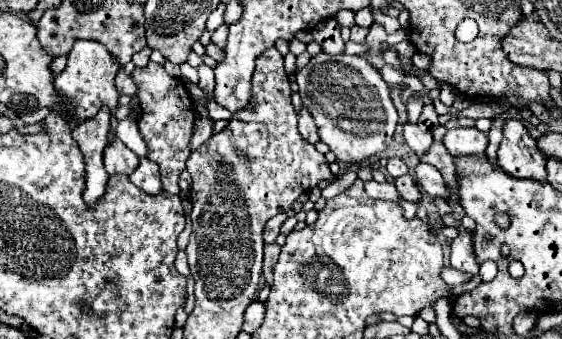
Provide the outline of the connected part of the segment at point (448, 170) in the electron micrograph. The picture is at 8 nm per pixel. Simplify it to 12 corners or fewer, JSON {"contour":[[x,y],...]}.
{"contour":[[442,142],[430,146],[420,162],[432,164],[452,190],[458,204],[458,182],[454,158]]}

